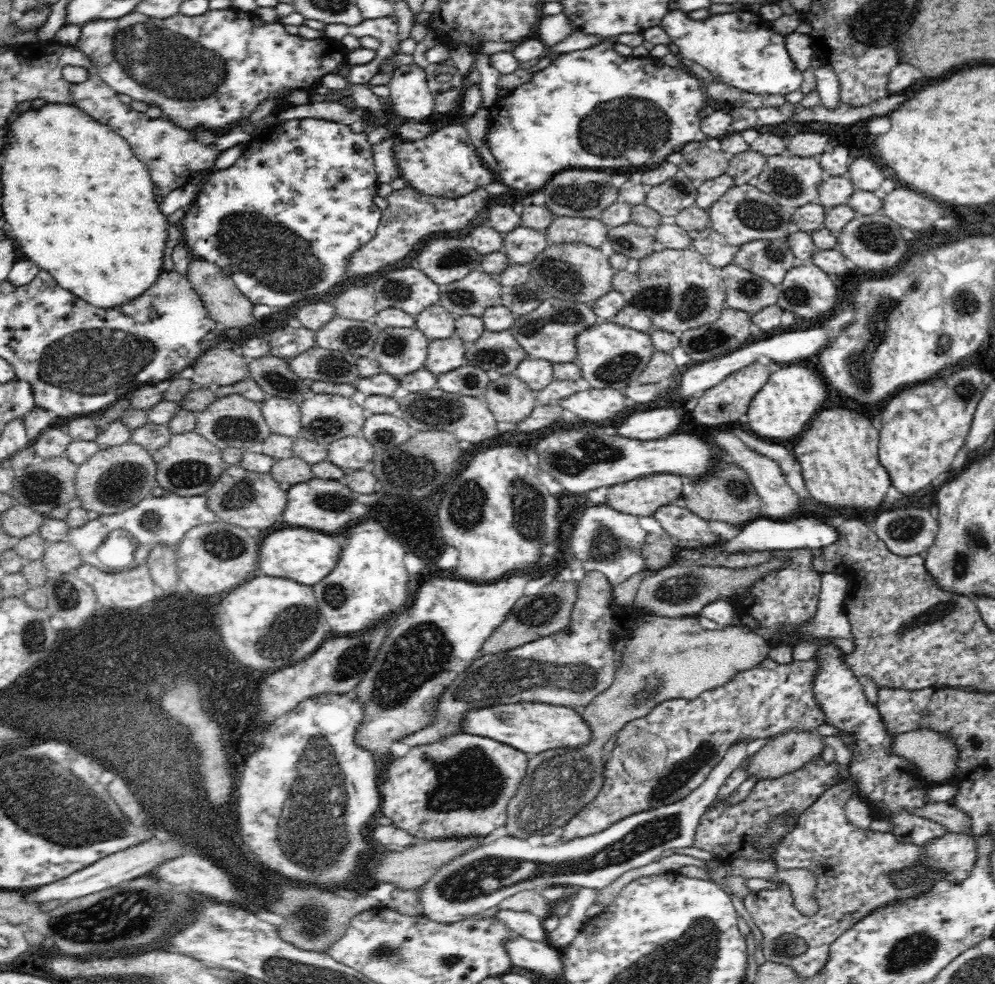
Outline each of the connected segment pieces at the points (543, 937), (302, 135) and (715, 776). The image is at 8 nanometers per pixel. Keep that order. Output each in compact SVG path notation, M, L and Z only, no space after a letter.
M501 908L494 914L494 919L504 923L504 925L516 935L524 936L535 942L548 944L547 931L543 928L543 919L538 918L535 914L518 912L517 910L504 910Z
M324 119L290 120L264 128L261 132L254 134L249 141L243 144L242 156L237 158L236 164L225 169L211 169L207 172L192 204L184 210L183 220L179 224L182 228L181 238L195 258L217 264L250 302L266 304L273 309L286 308L290 304L308 300L310 296L326 294L336 284L342 284L342 280L346 280L347 274L344 268L346 258L349 258L360 246L367 244L370 238L374 238L381 220L382 211L372 202L372 198L377 195L376 188L379 183L372 145L368 143L364 132L354 133L347 124Z
M740 739L734 742L726 750L722 760L710 771L706 780L686 798L668 806L661 806L654 810L627 816L598 834L572 839L565 843L564 841L556 842L552 846L531 846L527 840L510 835L501 836L490 842L478 842L470 850L454 856L452 860L442 864L442 866L438 866L438 870L434 870L434 874L424 884L414 888L414 893L418 895L418 901L422 903L423 914L434 920L434 922L448 925L468 918L472 914L484 912L490 907L500 906L505 898L517 892L550 885L594 889L598 894L622 876L624 872L650 864L654 858L662 856L664 850L670 853L670 848L688 848L688 846L692 846L698 821L717 798L718 790L726 782L726 778L732 774L736 767L744 764L744 761L749 758L746 748L748 748L748 743L751 741L752 739Z

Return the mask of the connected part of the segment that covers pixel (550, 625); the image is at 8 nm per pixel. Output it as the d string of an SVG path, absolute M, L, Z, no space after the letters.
M555 579L550 584L543 586L542 591L538 594L522 596L512 610L506 614L504 620L496 626L496 630L486 638L480 648L479 656L501 653L566 628L570 622L570 614L572 614L576 598L575 582L560 582Z

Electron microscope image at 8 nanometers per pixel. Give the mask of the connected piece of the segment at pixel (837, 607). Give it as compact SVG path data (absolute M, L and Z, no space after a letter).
M833 572L821 574L820 605L815 616L801 632L809 638L828 636L842 638L855 646L855 636L848 617L843 610L843 601L847 592L847 580Z

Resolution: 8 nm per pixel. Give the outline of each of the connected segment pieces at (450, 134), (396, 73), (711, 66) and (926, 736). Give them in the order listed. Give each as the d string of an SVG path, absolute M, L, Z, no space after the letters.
M447 125L416 141L401 140L393 148L397 167L410 187L436 197L460 198L484 184L497 181L483 159L472 146L468 129L462 125Z
M411 63L393 70L387 84L393 111L410 121L426 121L434 111L436 98L429 89L427 71Z
M668 10L662 28L672 38L680 56L708 68L712 76L752 94L787 95L802 86L802 71L794 67L785 47L785 36L773 32L759 13L746 10L715 14L708 20L690 20L682 10Z
M931 726L916 728L898 734L892 748L900 756L915 762L929 780L948 782L957 776L961 750L948 733L940 733Z

